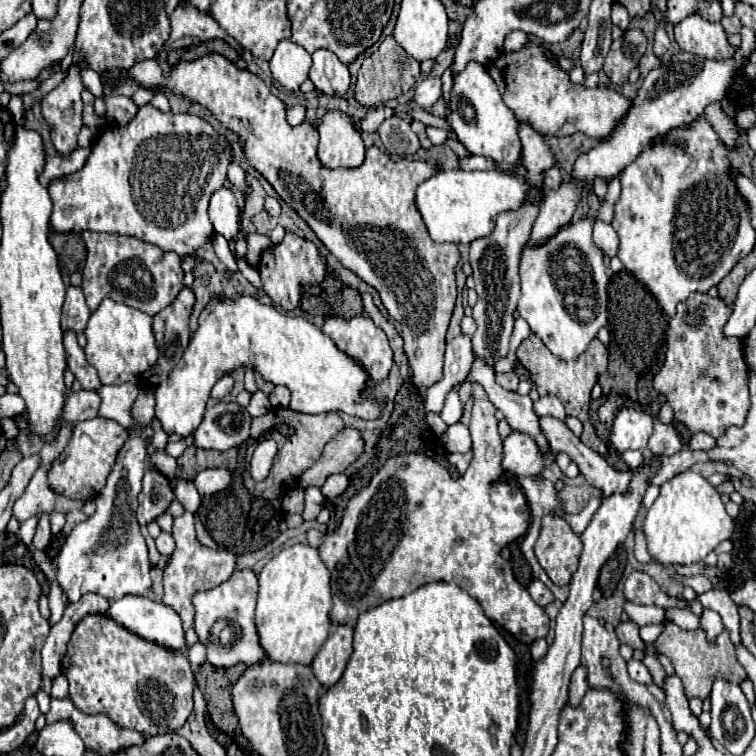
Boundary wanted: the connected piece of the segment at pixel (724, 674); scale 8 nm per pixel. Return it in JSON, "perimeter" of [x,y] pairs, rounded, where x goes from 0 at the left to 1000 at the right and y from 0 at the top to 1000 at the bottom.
{"perimeter":[[[882,821],[882,829],[869,843],[866,856],[869,856],[872,864],[877,864],[880,869],[888,872],[888,877],[890,877],[890,882],[896,888],[896,896],[903,903],[906,919],[911,925],[914,922],[925,922],[925,925],[938,922],[940,906],[943,906],[943,901],[948,896],[962,898],[962,901],[970,901],[970,903],[980,903],[983,896],[985,896],[983,882],[972,872],[972,858],[970,858],[970,853],[967,853],[967,848],[962,843],[962,835],[956,835],[946,848],[935,848],[930,832],[906,835],[901,829],[896,829],[890,821]]]}

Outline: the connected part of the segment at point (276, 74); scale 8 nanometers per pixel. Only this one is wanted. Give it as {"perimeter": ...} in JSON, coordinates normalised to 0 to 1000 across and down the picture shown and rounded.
{"perimeter":[[[374,52],[366,60],[356,89],[364,107],[369,107],[382,120],[396,120],[398,110],[406,104],[406,97],[411,91],[411,73],[398,60]]]}

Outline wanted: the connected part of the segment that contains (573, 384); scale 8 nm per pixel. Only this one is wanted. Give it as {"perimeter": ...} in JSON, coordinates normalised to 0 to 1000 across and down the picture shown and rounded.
{"perimeter":[[[702,443],[702,446],[697,446],[687,456],[684,475],[687,475],[687,483],[692,483],[700,491],[702,501],[710,509],[713,522],[734,522],[734,525],[739,525],[742,533],[745,533],[745,538],[747,538],[747,544],[750,544],[750,549],[758,549],[758,552],[763,552],[771,560],[769,583],[776,591],[782,591],[784,597],[800,602],[803,589],[795,586],[792,578],[787,575],[787,567],[779,560],[779,546],[776,544],[779,544],[779,533],[782,533],[782,515],[790,507],[790,499],[803,488],[803,459],[792,448],[787,448],[787,451],[782,451],[782,456],[771,467],[771,472],[766,472],[761,478],[739,478],[739,475],[734,475],[726,467],[726,462],[713,451],[713,446]]]}

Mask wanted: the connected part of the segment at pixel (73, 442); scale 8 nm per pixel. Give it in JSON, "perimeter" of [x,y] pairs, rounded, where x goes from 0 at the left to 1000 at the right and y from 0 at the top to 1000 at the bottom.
{"perimeter":[[[134,552],[107,557],[97,565],[97,575],[89,586],[89,591],[81,597],[81,602],[67,612],[62,623],[62,642],[89,660],[104,660],[115,663],[123,655],[128,655],[142,634],[142,626],[152,615],[155,597],[160,594],[163,583],[168,581],[168,567],[160,565],[152,557],[142,557]]]}

